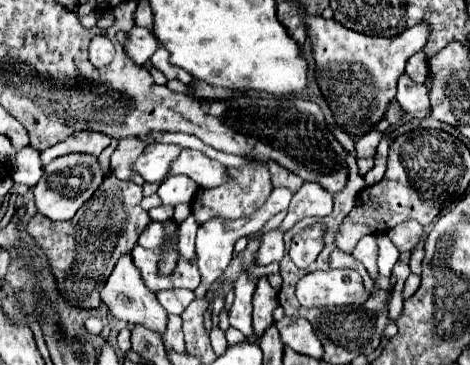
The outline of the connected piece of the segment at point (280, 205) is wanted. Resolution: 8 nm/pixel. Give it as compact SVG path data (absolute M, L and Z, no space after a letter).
M274 188L270 198L266 200L266 204L252 216L246 216L246 218L238 218L238 220L228 220L228 218L212 218L208 222L204 222L200 228L198 228L198 236L196 236L196 256L198 256L198 268L200 268L201 282L195 290L195 296L202 298L206 294L206 290L222 276L222 272L226 270L226 266L230 264L232 260L232 254L234 254L234 242L240 238L240 236L250 236L254 232L258 232L272 216L276 216L278 212L286 210L288 204L290 204L290 198L292 198L292 192L286 190L286 188Z

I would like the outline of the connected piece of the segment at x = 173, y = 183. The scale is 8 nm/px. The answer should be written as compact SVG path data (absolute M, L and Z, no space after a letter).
M182 174L168 176L158 188L158 196L162 198L162 204L170 204L170 206L176 206L180 202L192 202L196 192L198 192L198 184Z

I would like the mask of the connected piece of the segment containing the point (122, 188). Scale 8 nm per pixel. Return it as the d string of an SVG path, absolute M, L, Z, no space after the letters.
M110 174L72 220L52 222L42 214L30 218L26 230L46 250L58 290L68 302L80 308L96 308L100 304L100 288L114 264L122 254L130 254L142 230L152 222L148 212L140 206L142 198L142 186L132 180L118 180Z

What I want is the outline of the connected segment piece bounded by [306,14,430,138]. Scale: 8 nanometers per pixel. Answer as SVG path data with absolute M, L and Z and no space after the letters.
M308 14L306 26L314 48L314 60L318 68L316 80L322 88L322 94L330 102L336 122L344 126L346 132L354 138L370 132L372 126L384 116L386 106L396 96L396 82L404 74L406 60L416 52L422 52L430 36L430 28L424 22L412 26L410 30L404 30L394 38L358 34L334 20L324 20L322 16Z

